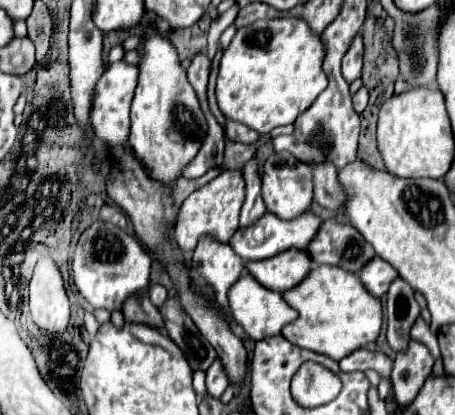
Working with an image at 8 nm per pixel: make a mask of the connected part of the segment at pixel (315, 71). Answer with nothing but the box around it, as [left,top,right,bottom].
[216,19,328,135]

